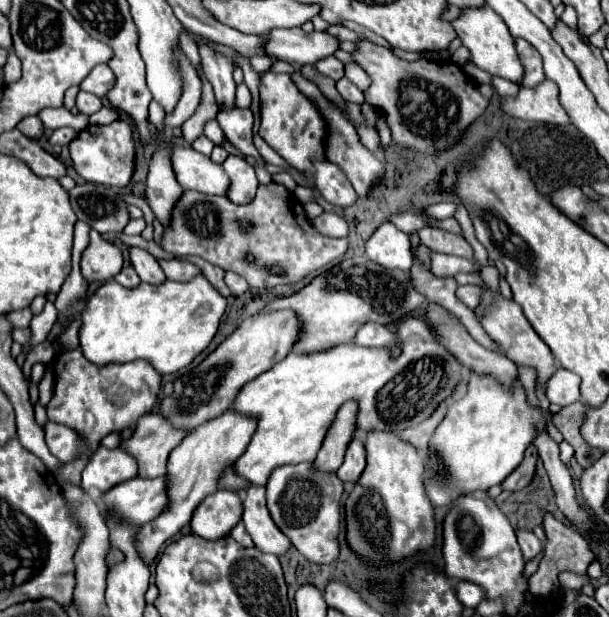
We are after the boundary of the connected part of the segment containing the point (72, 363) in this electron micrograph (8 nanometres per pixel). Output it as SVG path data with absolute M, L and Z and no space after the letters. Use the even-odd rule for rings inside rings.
M80 347L58 351L54 359L54 395L46 405L48 421L62 423L80 433L80 439L86 443L88 453L76 457L72 463L64 463L56 471L56 481L64 479L64 483L72 483L80 487L80 473L86 467L90 455L98 449L100 441L110 433L120 433L124 429L136 429L140 415L146 415L158 403L158 393L162 385L162 375L144 361L132 363L108 363L108 367L92 367L84 355L80 355Z

